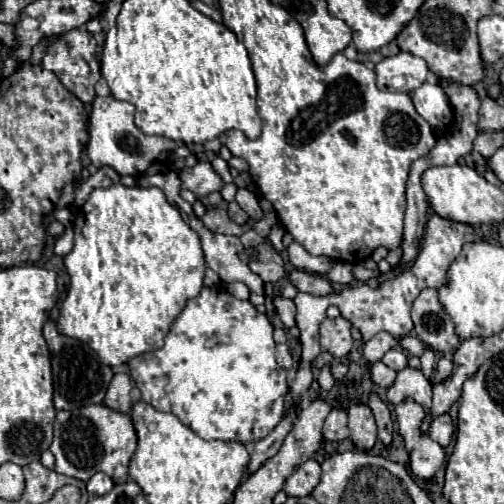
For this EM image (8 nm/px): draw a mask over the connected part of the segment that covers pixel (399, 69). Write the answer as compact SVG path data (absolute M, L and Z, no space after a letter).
M400 51L394 57L382 59L376 65L376 75L382 91L410 93L426 81L428 67L424 59Z

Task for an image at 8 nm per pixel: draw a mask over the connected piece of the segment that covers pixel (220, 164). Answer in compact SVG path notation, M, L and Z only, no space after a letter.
M216 157L214 163L212 163L212 169L222 177L224 183L232 183L232 175L230 175L230 167L228 163L222 159L222 157Z

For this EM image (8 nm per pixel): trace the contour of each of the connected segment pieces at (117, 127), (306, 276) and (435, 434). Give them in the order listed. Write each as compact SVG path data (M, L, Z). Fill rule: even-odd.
M112 95L94 99L88 133L90 133L90 141L86 153L90 157L90 163L94 167L108 165L116 169L120 175L132 175L132 177L146 177L164 171L168 163L168 155L176 147L172 139L158 135L144 135L134 125L134 105L126 101L118 101Z
M292 269L290 275L288 275L290 283L298 289L298 291L304 291L304 293L312 293L312 295L328 295L334 291L332 283L316 273L308 273L308 271L302 271L302 269Z
M444 413L444 415L440 415L440 417L436 417L432 421L432 425L430 425L430 437L434 441L438 441L442 447L446 447L450 443L452 435L454 435L454 423L452 423L448 413Z

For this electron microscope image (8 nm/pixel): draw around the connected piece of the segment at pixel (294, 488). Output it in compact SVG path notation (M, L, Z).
M308 459L306 463L302 463L296 473L286 481L284 485L284 493L286 495L294 495L294 497L304 497L310 495L312 489L320 483L322 477L322 467L316 459Z

